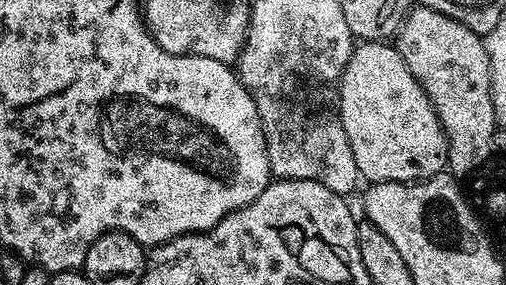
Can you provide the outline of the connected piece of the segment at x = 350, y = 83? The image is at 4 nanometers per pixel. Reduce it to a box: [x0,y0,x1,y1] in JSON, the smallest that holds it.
[336,44,448,182]

